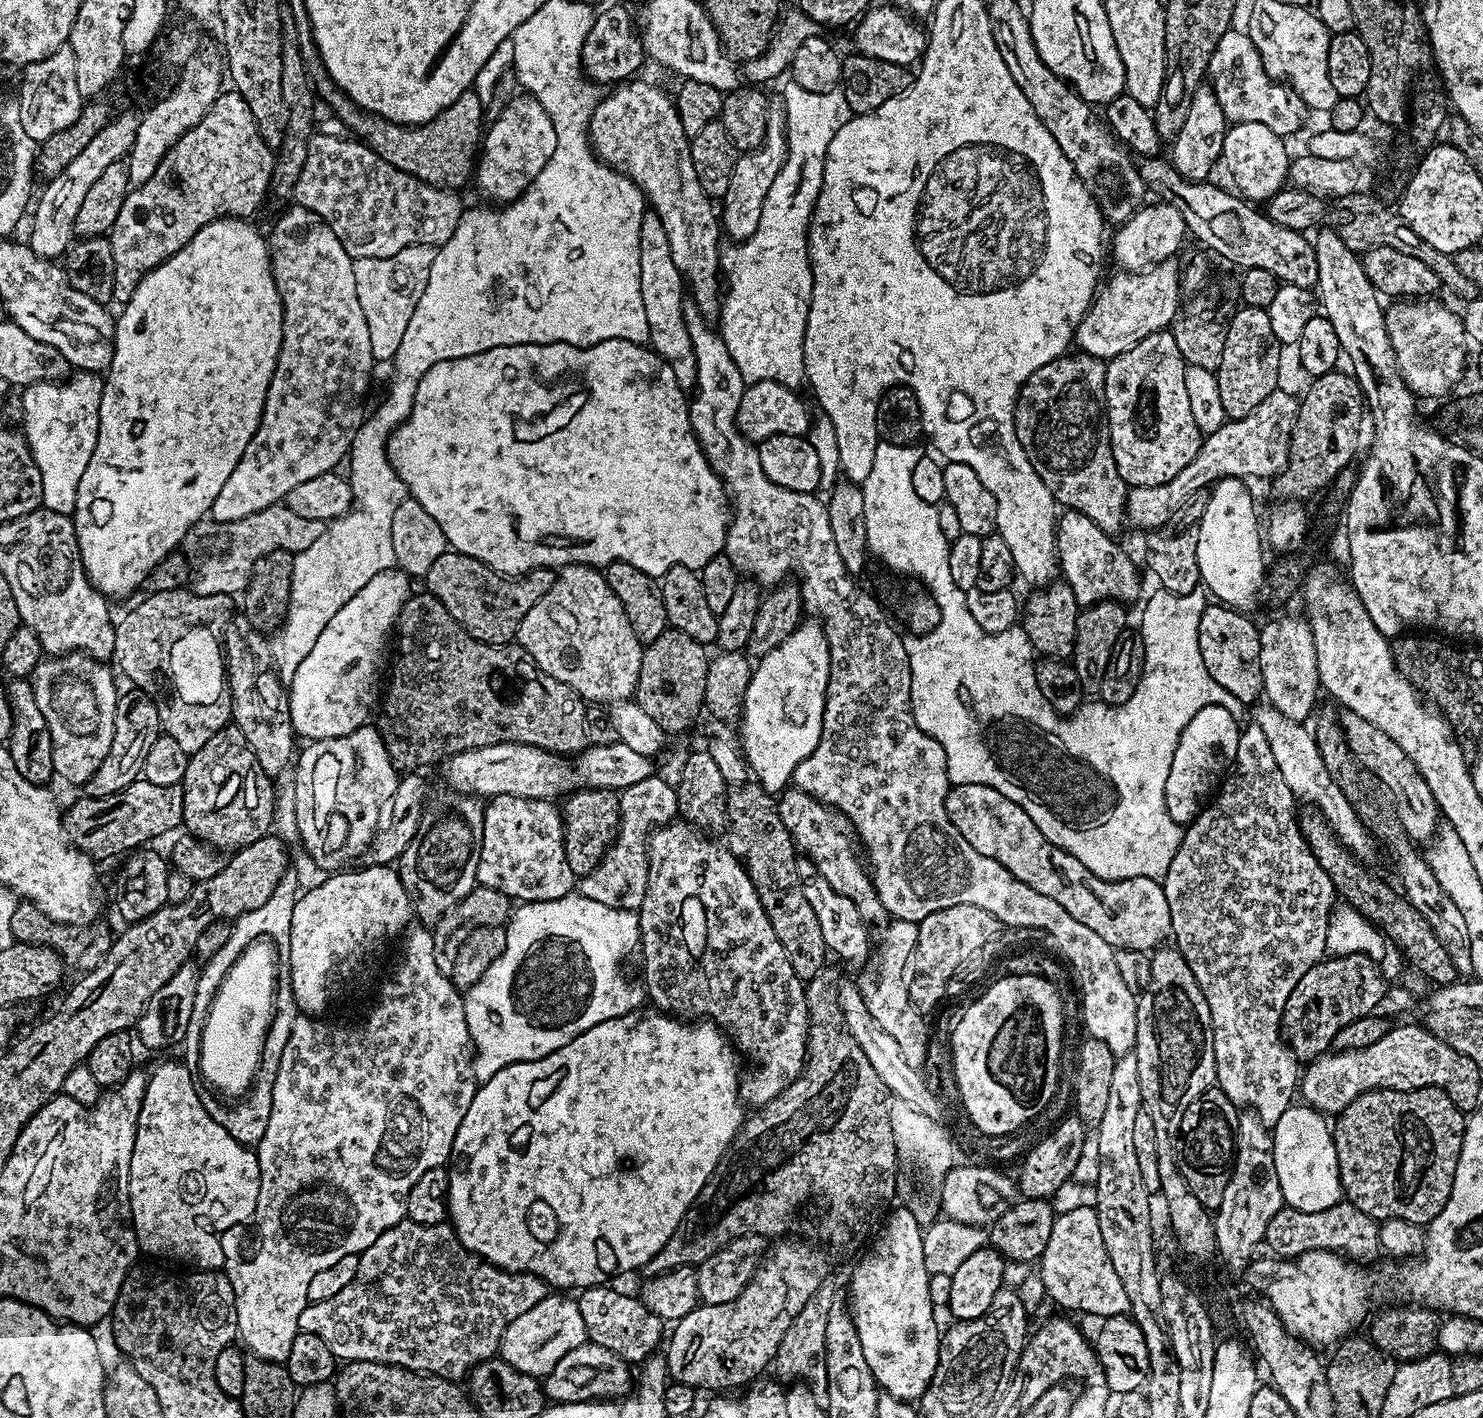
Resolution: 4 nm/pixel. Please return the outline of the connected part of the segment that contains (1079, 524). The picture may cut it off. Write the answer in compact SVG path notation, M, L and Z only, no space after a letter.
M1064 510L1056 522L1056 551L1063 583L1074 590L1074 598L1081 606L1091 606L1101 600L1139 601L1140 576L1132 560L1115 544L1109 533L1103 532L1084 512Z

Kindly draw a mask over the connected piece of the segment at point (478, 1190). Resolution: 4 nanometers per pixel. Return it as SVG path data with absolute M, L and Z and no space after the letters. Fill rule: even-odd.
M641 1006L630 1014L598 1022L598 1026L590 1026L590 1030L579 1032L570 1043L562 1046L562 1050L554 1050L546 1054L546 1058L523 1060L498 1070L494 1078L483 1081L477 1087L470 1110L466 1110L462 1126L458 1126L452 1155L446 1165L448 1220L462 1246L494 1266L505 1268L507 1272L534 1274L556 1290L583 1290L600 1286L611 1281L608 1279L619 1272L643 1269L644 1264L650 1262L662 1246L666 1246L670 1234L678 1230L686 1210L694 1198L698 1198L702 1186L706 1186L725 1152L732 1147L732 1141L746 1119L745 1105L740 1099L742 1071L736 1056L738 1052L731 1039L711 1020L700 1018L689 1022L662 1012L655 1006Z

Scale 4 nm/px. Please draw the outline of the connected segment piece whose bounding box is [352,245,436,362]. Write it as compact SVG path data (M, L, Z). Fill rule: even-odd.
M414 245L401 249L393 257L352 261L358 302L362 305L362 314L366 314L366 326L370 326L373 361L395 361L398 346L402 346L402 334L406 334L406 326L410 326L410 317L418 306L418 298L422 298L422 290L426 290L426 278L430 278L435 257L435 247Z

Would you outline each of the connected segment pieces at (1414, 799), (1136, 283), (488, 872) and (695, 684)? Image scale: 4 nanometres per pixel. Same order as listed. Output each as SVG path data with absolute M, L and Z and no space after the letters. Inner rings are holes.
M1345 709L1338 723L1344 731L1344 740L1347 742L1352 756L1359 762L1360 766L1371 773L1377 783L1390 792L1391 803L1396 809L1402 828L1413 843L1429 843L1437 833L1440 824L1439 808L1434 794L1430 794L1430 788L1426 780L1422 778L1421 772L1415 766L1413 759L1402 750L1392 738L1382 732L1373 723L1367 722L1358 714Z
M1175 257L1168 258L1162 263L1153 265L1143 272L1117 271L1108 282L1099 287L1096 295L1093 297L1092 305L1088 308L1087 314L1082 322L1076 327L1074 333L1074 342L1085 355L1092 356L1102 361L1109 361L1118 354L1128 352L1142 338L1148 337L1152 333L1165 331L1177 317L1179 313L1178 302L1182 297L1181 289L1181 263L1177 263Z
M493 796L483 809L477 885L498 890L516 902L557 900L573 891L574 877L564 849L564 818L553 801Z
M671 626L645 647L634 699L650 718L654 718L654 722L658 722L665 734L686 731L705 707L709 659L710 652L705 645L694 642L690 634L682 634Z

